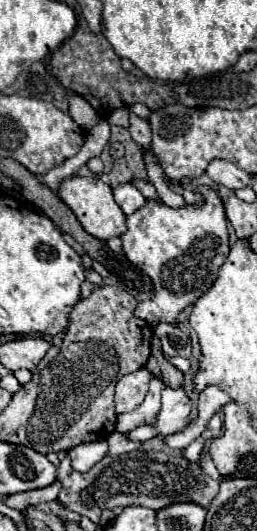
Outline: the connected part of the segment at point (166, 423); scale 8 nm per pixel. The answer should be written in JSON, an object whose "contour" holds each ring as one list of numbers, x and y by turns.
{"contour":[[165,388,163,406,157,416,157,422,151,426,135,428,133,432,127,434,127,438,145,442,155,436,167,436,167,434,181,432,189,422,189,412,191,412,191,400,185,394,185,390,183,388]]}

